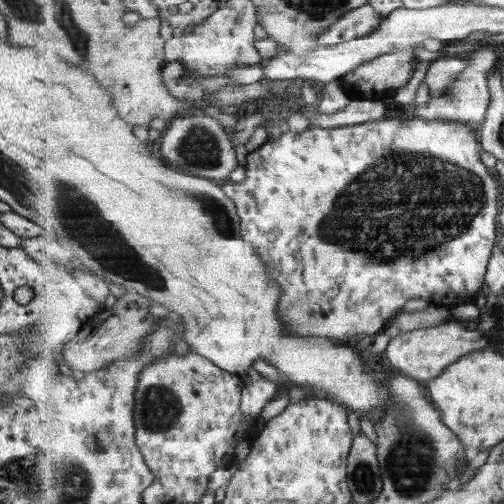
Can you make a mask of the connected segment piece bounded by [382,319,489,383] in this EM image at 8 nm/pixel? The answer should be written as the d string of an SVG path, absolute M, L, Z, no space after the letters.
M461 319L449 320L435 328L417 329L391 338L382 355L400 372L426 383L441 376L448 366L466 354L486 348L487 344L487 336L474 330L472 325L467 326Z

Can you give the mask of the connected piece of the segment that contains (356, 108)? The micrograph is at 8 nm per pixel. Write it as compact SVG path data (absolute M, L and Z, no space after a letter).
M353 99L351 104L335 114L320 114L311 120L310 126L326 129L365 124L387 119L387 106L381 99Z

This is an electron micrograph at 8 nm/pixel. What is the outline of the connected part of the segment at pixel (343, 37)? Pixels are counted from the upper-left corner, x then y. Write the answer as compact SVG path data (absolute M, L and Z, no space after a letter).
M369 3L361 8L347 9L347 12L323 34L319 35L319 46L349 42L356 38L369 36L379 28L384 16Z

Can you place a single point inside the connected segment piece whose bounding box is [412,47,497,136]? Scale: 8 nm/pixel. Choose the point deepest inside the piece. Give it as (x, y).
(468, 99)

